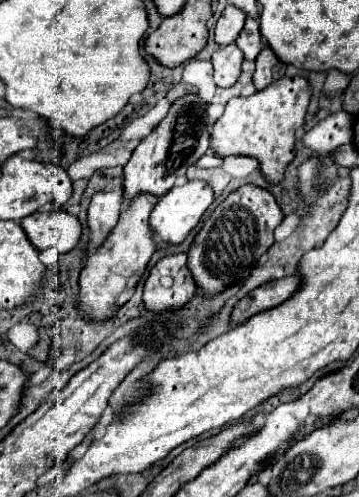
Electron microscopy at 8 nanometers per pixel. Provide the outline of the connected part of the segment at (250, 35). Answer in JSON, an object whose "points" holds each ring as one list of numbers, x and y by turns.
{"points":[[247,17,245,19,245,27,241,31,241,35,237,37,237,45,243,51,245,59,257,59,259,51,261,51,261,31,259,31,259,21]]}

